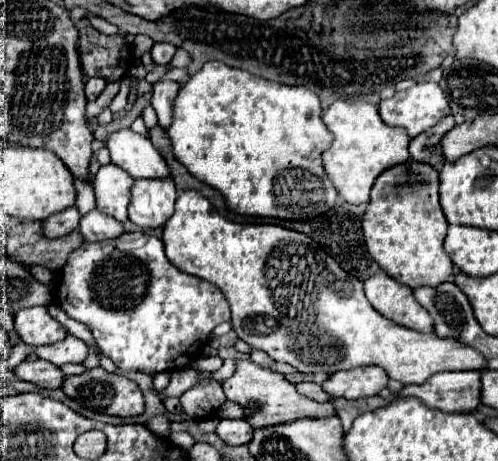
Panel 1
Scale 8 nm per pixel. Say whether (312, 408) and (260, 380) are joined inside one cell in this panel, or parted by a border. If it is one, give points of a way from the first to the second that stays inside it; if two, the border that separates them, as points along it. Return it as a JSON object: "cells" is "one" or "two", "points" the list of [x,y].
{"cells":"one","points":[[284,400]]}

